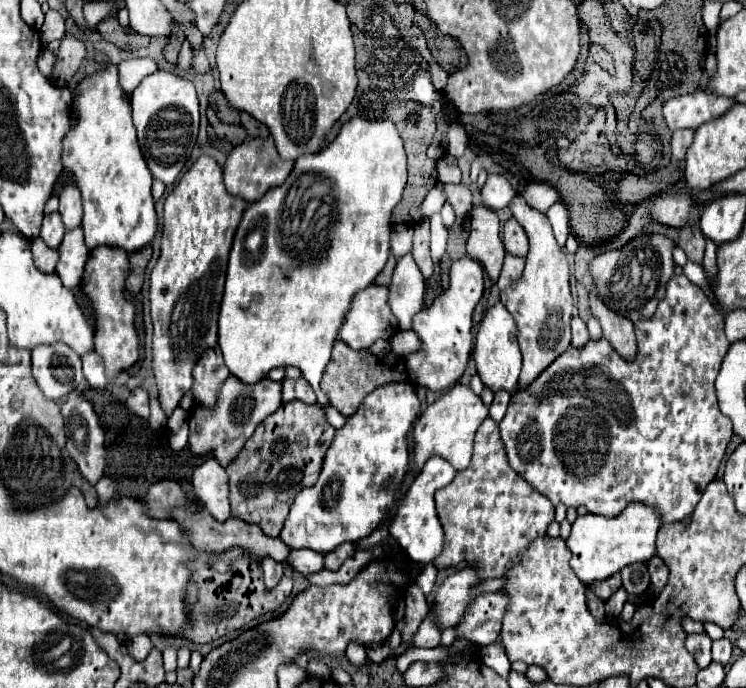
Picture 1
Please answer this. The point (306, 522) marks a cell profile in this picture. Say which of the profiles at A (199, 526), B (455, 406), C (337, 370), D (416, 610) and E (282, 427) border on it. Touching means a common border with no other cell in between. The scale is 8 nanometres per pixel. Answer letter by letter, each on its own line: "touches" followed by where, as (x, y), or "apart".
A: touches (285, 542)
B: touches (413, 424)
C: touches (372, 390)
D: apart
E: touches (308, 486)

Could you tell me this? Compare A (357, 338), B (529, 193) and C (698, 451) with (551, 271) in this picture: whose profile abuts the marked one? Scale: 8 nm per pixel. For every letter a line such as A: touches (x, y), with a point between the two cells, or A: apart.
A: apart
B: touches (530, 204)
C: touches (543, 369)

